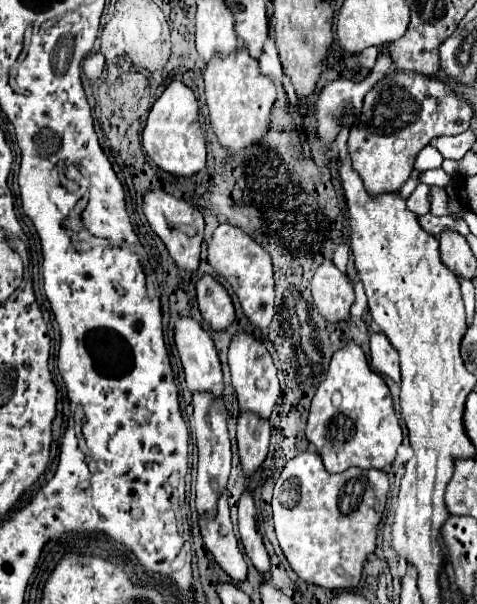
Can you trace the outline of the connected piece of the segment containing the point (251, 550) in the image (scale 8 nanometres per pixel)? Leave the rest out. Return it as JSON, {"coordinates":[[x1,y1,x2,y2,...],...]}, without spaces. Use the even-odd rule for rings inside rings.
{"coordinates":[[251,494,241,496,237,510,239,510,239,536,245,546,245,552,251,558,253,566,261,572,261,576,265,580,271,580,271,558,257,530,257,512,255,512]]}

